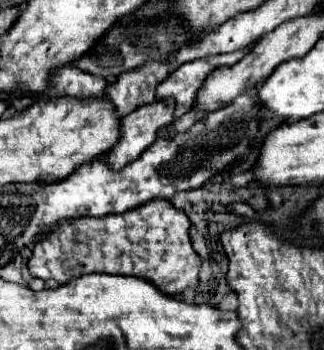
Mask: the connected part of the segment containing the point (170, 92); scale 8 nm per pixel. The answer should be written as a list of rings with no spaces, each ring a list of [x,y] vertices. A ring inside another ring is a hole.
[[[241,49],[235,53],[223,53],[219,57],[203,57],[203,61],[191,61],[187,65],[181,65],[175,73],[171,73],[171,77],[167,77],[167,81],[157,85],[157,99],[167,99],[173,97],[175,99],[175,117],[183,115],[187,109],[191,109],[195,95],[199,91],[199,87],[203,85],[207,73],[211,73],[213,69],[221,67],[221,65],[233,65],[237,63],[241,57],[245,57],[245,53],[249,53],[249,49]]]

